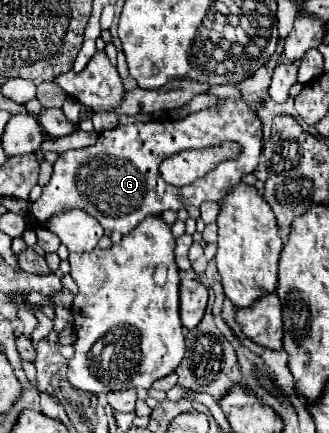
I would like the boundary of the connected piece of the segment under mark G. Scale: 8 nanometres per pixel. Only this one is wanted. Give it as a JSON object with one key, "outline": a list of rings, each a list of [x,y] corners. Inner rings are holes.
{"outline":[[[227,99],[217,109],[203,109],[183,119],[119,125],[111,131],[103,131],[95,145],[59,155],[53,165],[51,181],[43,187],[43,195],[31,203],[31,217],[39,227],[47,227],[51,217],[77,207],[95,217],[105,231],[119,231],[125,235],[149,215],[161,215],[167,209],[179,211],[187,205],[199,207],[203,201],[223,201],[235,185],[241,183],[241,177],[253,173],[259,165],[261,137],[261,121],[243,99]],[[225,141],[233,141],[241,147],[239,157],[221,161],[191,185],[175,187],[159,177],[159,165],[167,157],[189,149],[219,147]]]}

